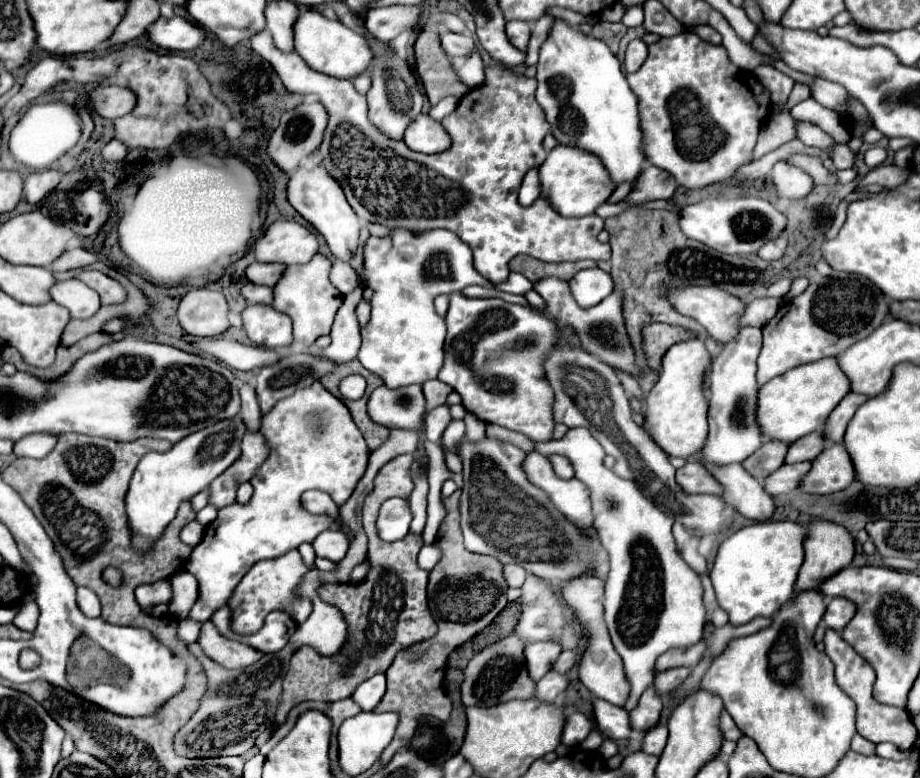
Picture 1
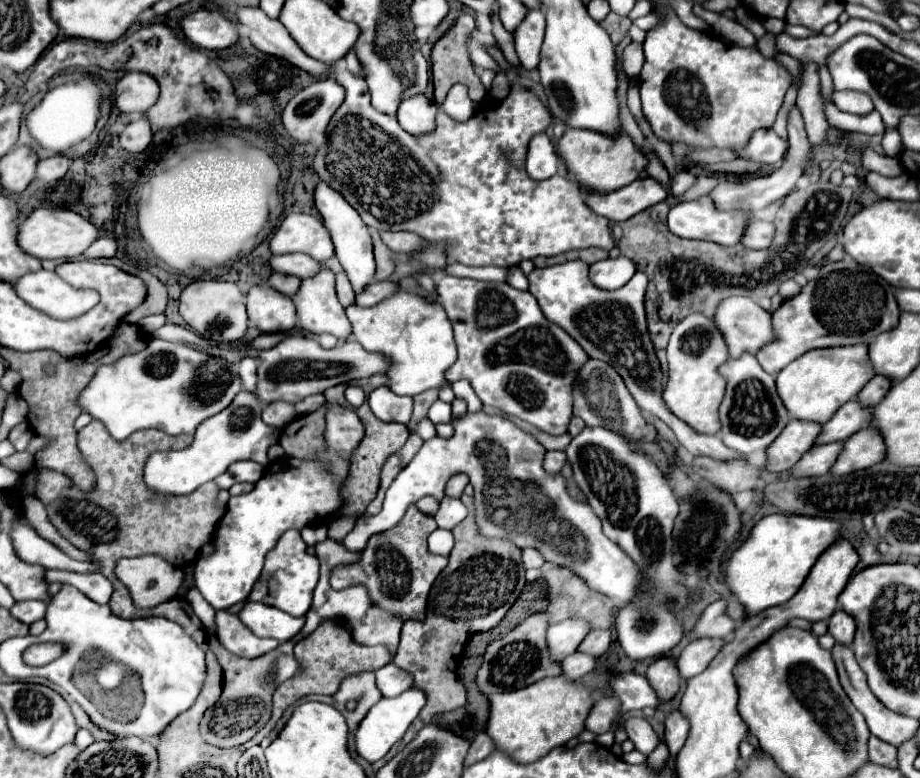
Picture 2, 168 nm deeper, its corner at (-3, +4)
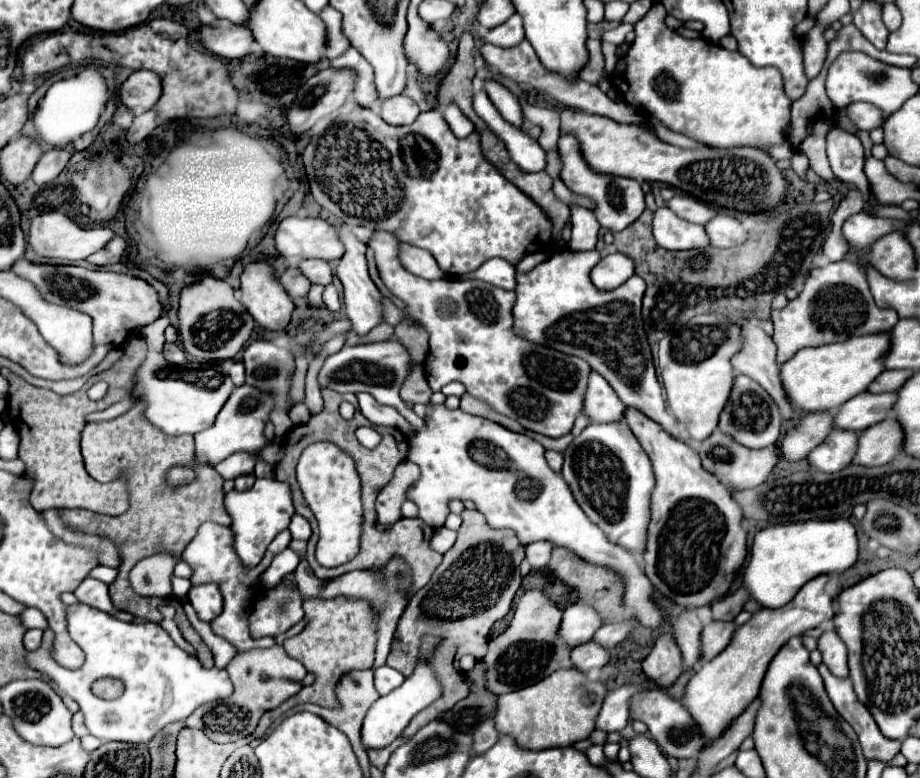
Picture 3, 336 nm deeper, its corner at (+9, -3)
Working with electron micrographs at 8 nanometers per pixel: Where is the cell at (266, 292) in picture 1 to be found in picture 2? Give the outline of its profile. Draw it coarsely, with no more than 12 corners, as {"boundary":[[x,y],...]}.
{"boundary":[[273,273],[269,285],[293,297],[301,279]]}

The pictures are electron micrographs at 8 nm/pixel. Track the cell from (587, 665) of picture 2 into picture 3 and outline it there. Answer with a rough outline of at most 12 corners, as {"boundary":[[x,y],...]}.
{"boundary":[[593,640],[571,650],[573,668],[603,668],[609,652]]}

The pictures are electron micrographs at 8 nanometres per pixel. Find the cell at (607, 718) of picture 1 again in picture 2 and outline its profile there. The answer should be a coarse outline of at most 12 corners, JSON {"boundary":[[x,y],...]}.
{"boundary":[[647,719],[625,723],[635,749],[649,755],[659,745],[659,735]]}

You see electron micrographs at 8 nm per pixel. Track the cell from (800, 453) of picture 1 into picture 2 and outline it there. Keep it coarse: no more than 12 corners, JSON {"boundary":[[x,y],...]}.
{"boundary":[[847,401],[817,443],[845,441],[873,419],[873,407]]}

